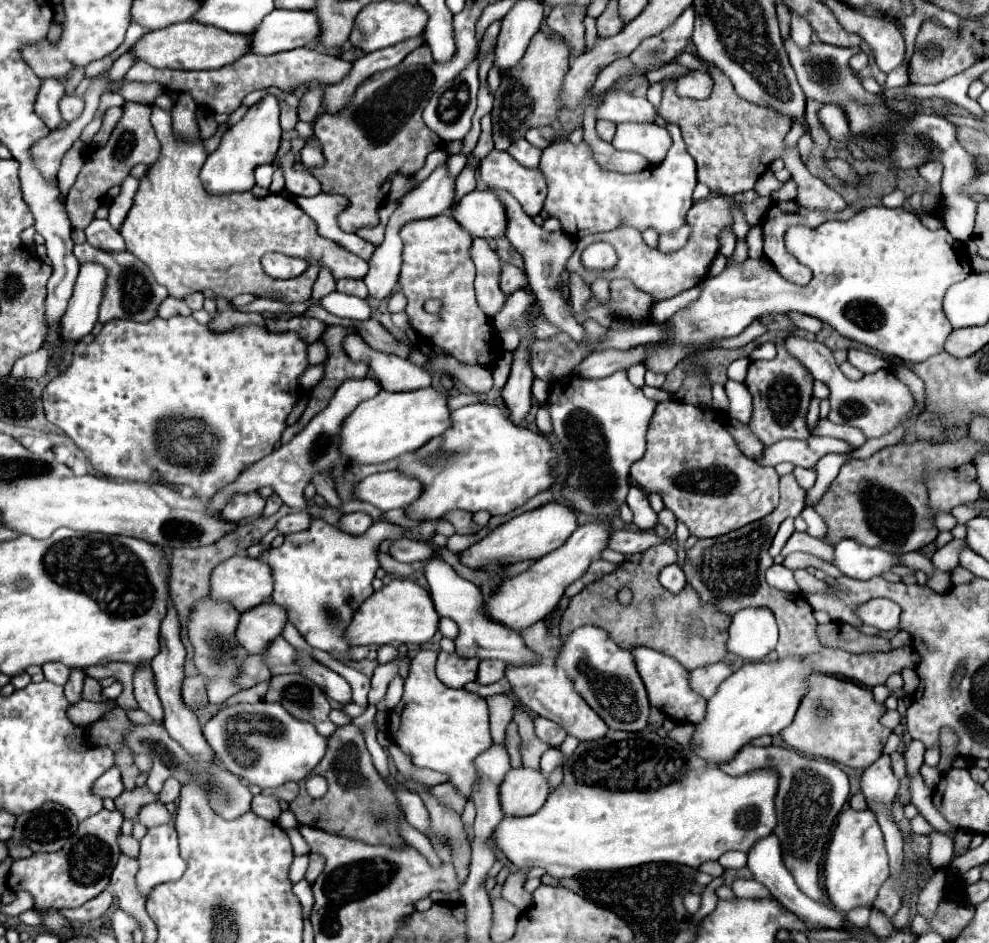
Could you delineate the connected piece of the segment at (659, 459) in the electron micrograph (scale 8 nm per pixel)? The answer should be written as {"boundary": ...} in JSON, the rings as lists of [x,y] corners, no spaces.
{"boundary":[[[678,400],[660,402],[650,420],[646,434],[646,454],[632,464],[630,476],[648,494],[660,494],[668,510],[674,512],[676,520],[686,524],[690,534],[696,538],[716,538],[738,530],[754,520],[768,516],[778,504],[778,474],[774,468],[764,468],[754,460],[746,458],[732,434],[726,428],[726,418],[714,408],[700,408]]]}

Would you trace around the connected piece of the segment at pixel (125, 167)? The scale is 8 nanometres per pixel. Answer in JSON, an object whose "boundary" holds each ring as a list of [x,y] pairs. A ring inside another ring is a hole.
{"boundary":[[[124,102],[122,106],[124,114],[116,124],[114,132],[110,134],[108,142],[104,144],[104,148],[92,150],[90,156],[86,156],[84,166],[66,198],[66,212],[72,222],[72,228],[86,228],[94,220],[94,212],[100,206],[108,188],[122,184],[122,180],[128,176],[134,164],[152,164],[156,160],[160,152],[160,142],[150,124],[150,108],[152,108],[150,104]]]}

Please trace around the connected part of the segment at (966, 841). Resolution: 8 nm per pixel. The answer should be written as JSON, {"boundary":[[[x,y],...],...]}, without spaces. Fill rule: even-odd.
{"boundary":[[[961,829],[958,830],[954,841],[954,857],[960,856],[961,850],[969,848],[972,837],[972,832]]]}

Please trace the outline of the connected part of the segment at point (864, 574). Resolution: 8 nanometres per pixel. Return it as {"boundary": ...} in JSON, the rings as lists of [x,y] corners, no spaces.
{"boundary":[[[842,540],[834,546],[834,556],[836,566],[842,570],[842,574],[854,579],[868,580],[888,572],[896,564],[898,554],[880,548],[860,546],[854,540]]]}

